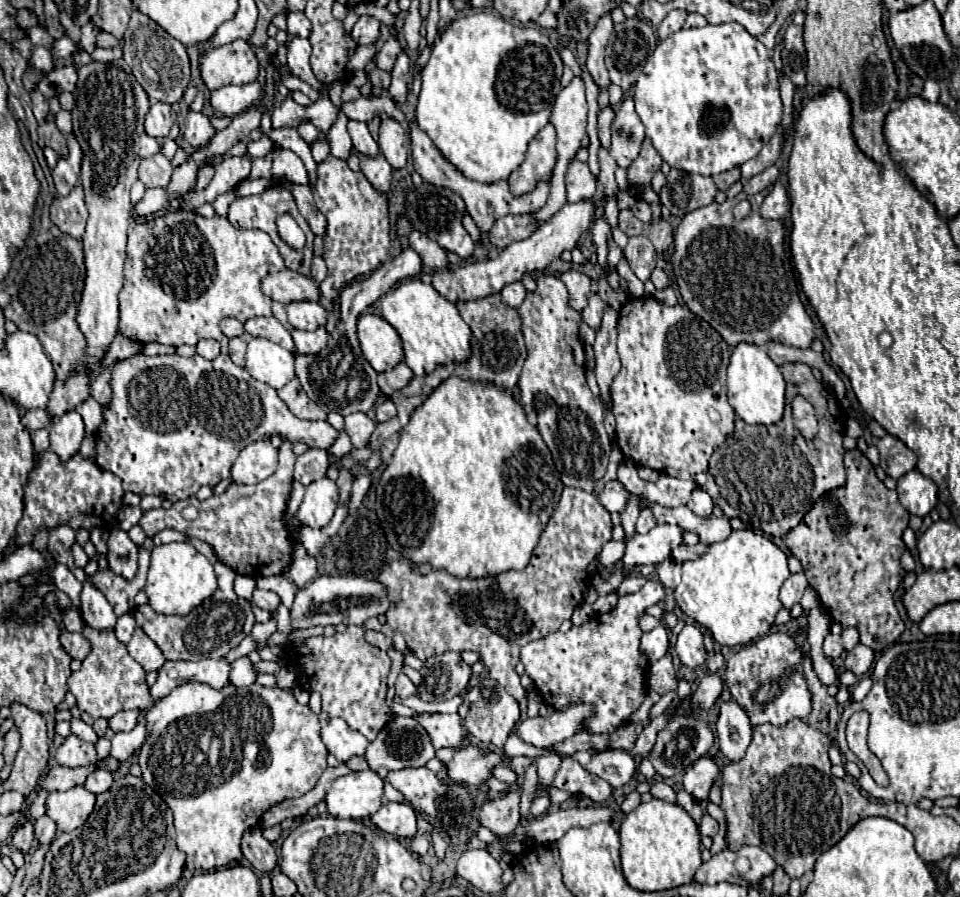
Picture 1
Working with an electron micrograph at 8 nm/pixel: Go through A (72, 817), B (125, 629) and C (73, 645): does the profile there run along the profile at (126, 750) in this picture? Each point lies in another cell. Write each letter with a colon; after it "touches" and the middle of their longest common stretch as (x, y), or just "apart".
A: apart
B: apart
C: apart

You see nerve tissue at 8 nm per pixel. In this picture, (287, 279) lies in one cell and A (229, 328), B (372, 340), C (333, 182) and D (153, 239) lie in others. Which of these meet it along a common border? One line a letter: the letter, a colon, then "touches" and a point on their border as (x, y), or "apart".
A: apart
B: apart
C: touches (319, 291)
D: touches (263, 278)

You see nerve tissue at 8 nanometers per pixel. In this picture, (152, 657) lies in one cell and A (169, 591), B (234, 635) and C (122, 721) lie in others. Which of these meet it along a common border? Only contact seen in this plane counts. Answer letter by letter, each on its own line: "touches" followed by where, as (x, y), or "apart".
A: apart
B: touches (153, 641)
C: apart

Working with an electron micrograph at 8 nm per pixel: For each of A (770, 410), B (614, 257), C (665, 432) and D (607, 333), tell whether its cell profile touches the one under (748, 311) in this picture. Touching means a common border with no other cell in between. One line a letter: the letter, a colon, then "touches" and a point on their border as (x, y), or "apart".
A: touches (746, 342)
B: apart
C: touches (710, 325)
D: apart

